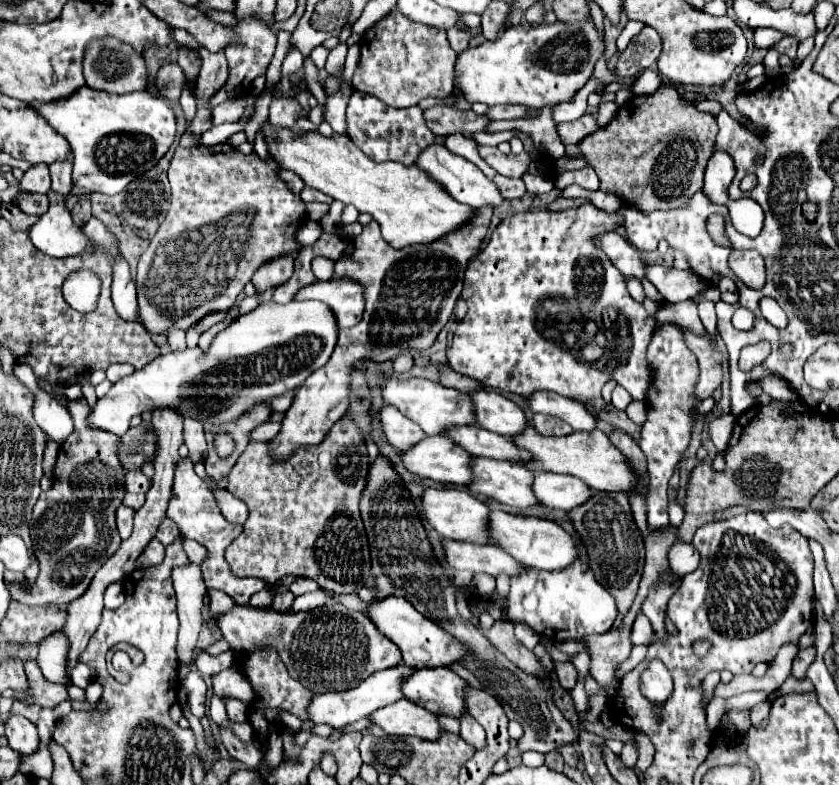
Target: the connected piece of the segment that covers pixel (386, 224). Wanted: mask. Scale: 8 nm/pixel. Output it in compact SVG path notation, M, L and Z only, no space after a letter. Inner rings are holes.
M264 123L262 131L266 133L266 143L268 143L270 155L284 169L290 169L296 175L300 175L302 181L308 187L318 189L318 191L330 195L332 199L342 201L344 205L352 203L360 213L370 213L374 217L374 221L380 223L382 237L394 249L402 249L402 247L408 247L408 245L416 245L416 243L432 243L432 241L456 231L456 227L462 227L464 223L470 223L472 217L474 217L472 207L458 203L436 179L428 177L428 173L422 171L420 167L416 167L416 165L404 167L402 163L394 163L394 161L376 163L376 161L368 159L368 155L364 155L346 135L324 137L318 131L306 133L306 135L296 135L290 129L272 129L270 123Z

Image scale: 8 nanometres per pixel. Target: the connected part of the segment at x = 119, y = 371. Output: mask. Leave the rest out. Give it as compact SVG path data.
M112 365L112 367L106 369L106 377L108 377L112 383L116 383L116 381L120 381L122 377L132 375L132 373L134 373L134 367L132 367L132 365Z

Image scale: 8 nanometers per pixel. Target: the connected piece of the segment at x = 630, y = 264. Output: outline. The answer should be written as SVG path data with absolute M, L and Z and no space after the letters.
M604 233L596 239L596 243L604 249L604 253L612 259L612 263L624 277L638 279L638 281L646 277L644 253L640 253L634 245L630 245L618 233Z

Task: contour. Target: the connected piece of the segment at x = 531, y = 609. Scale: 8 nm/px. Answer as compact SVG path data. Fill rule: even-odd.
M574 561L564 571L538 571L526 569L524 573L510 579L510 595L502 601L496 593L492 593L498 601L506 619L518 619L532 627L538 635L546 635L552 641L566 639L584 639L592 633L606 633L618 617L616 601L608 589L604 589L588 563Z

